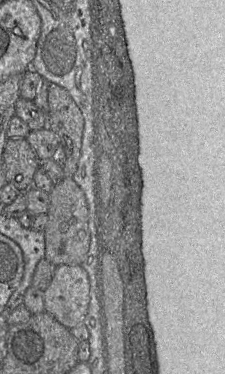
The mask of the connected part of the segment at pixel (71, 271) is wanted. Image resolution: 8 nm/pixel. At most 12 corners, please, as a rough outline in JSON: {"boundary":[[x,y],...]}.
{"boundary":[[60,265],[44,311],[72,329],[84,324],[90,283],[81,265]]}

